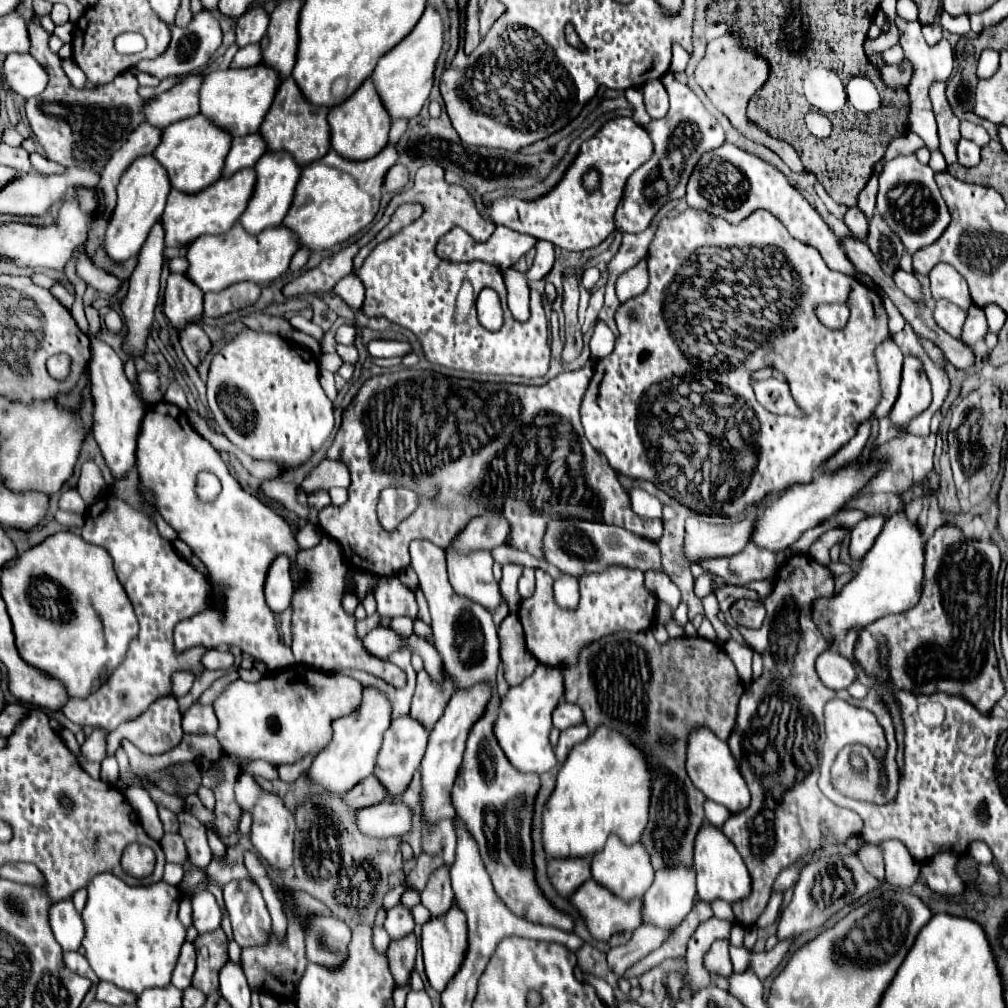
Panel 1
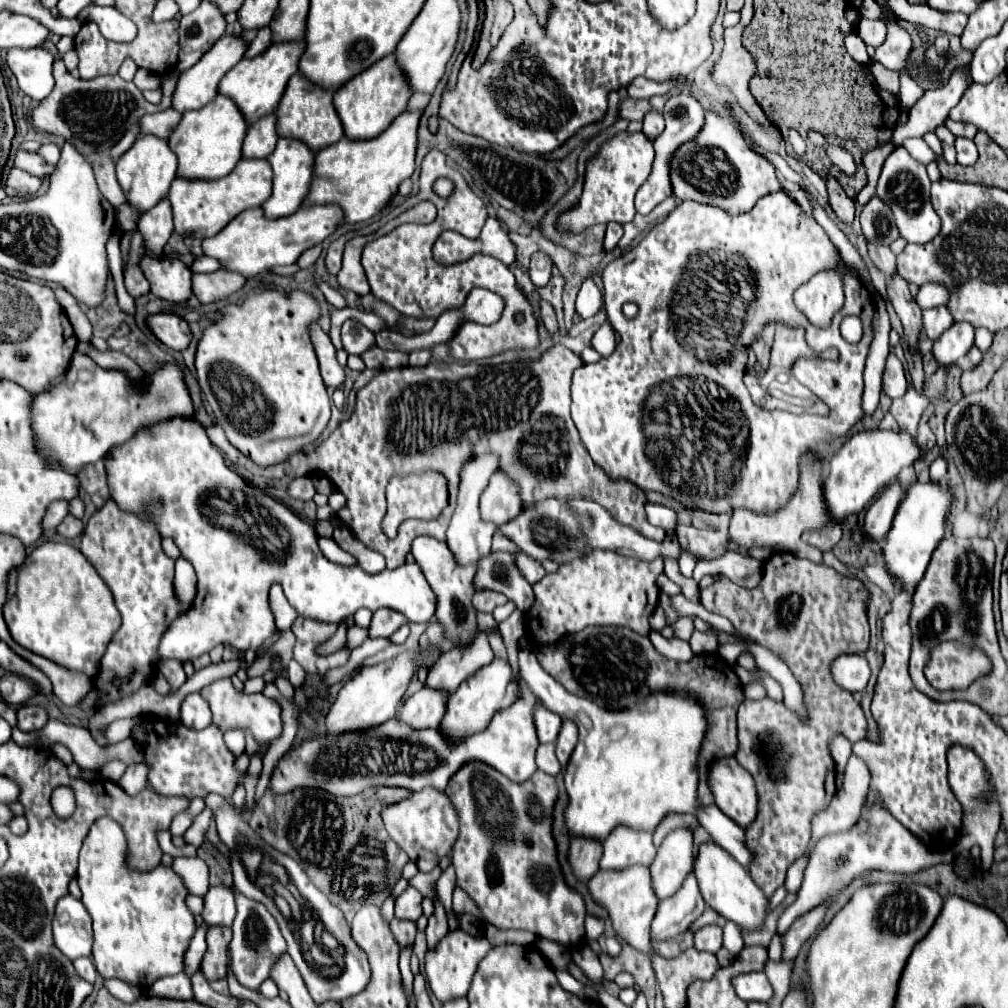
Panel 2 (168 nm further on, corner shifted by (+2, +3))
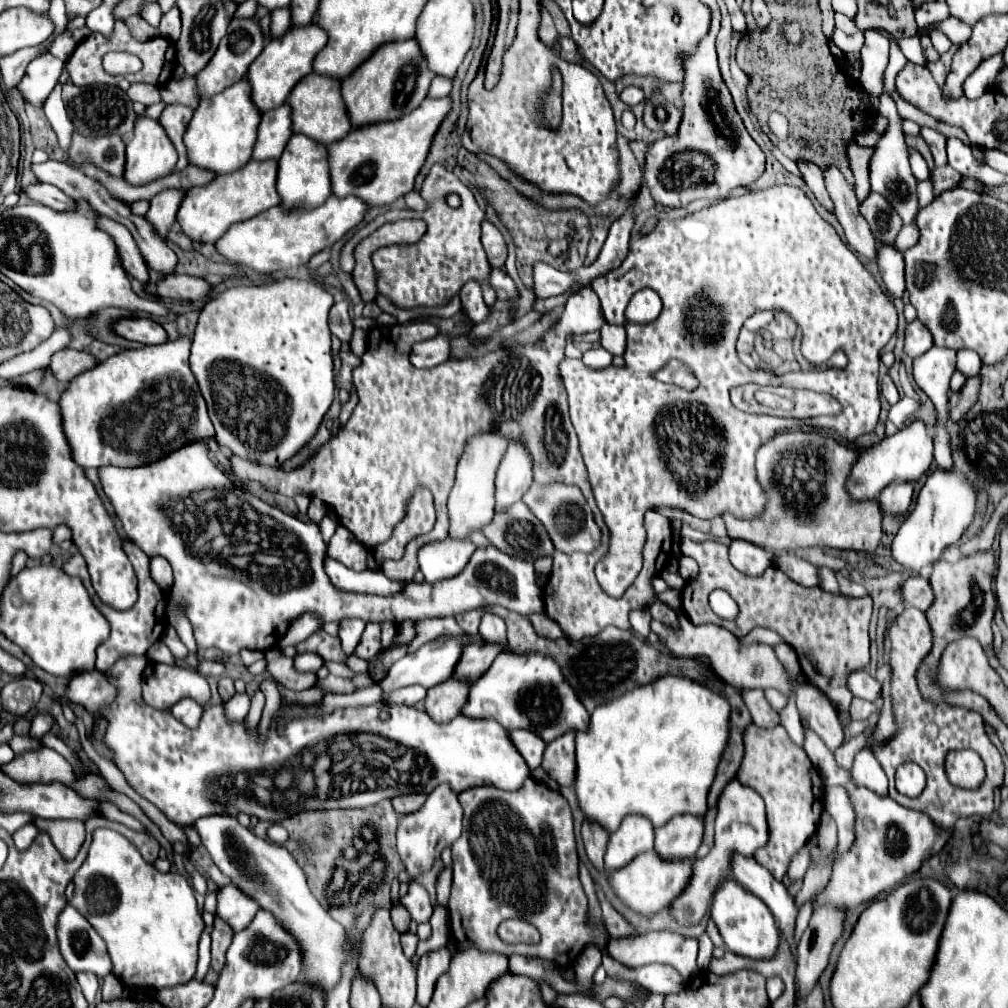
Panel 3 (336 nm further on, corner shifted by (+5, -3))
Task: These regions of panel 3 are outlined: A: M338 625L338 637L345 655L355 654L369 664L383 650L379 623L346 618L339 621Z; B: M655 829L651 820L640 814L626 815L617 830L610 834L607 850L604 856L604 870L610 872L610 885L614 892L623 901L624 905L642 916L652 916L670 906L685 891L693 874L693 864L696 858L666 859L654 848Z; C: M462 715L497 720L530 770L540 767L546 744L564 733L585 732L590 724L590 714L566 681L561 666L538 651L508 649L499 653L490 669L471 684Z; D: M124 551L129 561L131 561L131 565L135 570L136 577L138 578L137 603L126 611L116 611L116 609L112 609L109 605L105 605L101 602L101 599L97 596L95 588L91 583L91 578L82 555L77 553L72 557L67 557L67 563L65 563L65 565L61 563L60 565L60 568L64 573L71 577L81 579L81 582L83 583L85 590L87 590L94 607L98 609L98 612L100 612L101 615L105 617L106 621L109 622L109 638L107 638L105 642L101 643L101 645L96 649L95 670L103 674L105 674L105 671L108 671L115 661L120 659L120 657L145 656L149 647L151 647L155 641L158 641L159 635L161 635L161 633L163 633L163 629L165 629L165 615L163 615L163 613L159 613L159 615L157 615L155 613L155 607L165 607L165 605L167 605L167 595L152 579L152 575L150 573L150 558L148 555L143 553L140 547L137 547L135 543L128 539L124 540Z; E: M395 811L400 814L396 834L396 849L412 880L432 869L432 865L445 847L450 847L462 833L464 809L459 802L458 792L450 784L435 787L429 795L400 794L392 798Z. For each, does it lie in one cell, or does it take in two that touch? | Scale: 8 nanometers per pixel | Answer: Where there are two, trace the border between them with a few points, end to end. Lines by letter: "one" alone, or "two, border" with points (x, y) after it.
A: two, border (366, 622), (360, 638), (354, 653)
B: two, border (654, 848), (648, 848), (645, 851), (639, 852), (626, 864), (610, 872)
C: two, border (507, 730), (515, 728), (531, 730), (545, 744)
D: one
E: two, border (426, 796), (424, 803), (416, 810), (400, 816)

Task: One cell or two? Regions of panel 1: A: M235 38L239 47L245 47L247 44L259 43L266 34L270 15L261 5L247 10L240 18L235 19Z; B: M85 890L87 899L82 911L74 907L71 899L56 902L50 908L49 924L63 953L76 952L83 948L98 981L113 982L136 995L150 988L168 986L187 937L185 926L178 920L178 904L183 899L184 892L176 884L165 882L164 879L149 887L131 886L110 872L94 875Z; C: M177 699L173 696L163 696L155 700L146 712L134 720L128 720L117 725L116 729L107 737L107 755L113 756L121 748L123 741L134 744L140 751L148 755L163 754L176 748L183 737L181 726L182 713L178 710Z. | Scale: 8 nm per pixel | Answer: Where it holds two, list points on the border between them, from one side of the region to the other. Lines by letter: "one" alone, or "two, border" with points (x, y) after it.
A: one
B: two, border (81, 911), (80, 914), (84, 923), (82, 947)
C: one

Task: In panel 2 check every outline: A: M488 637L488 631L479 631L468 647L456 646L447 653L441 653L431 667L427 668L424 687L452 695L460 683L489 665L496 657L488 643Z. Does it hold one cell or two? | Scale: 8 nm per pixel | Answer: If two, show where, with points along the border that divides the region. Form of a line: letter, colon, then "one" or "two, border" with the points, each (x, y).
A: one

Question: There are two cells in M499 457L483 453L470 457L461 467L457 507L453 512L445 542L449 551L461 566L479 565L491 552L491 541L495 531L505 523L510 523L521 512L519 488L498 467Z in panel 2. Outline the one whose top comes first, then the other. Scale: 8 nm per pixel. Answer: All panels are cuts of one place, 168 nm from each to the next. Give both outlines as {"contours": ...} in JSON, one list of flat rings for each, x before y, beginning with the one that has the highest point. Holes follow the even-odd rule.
{"contours":[[[483,453,481,456,470,457,469,462,461,467,457,507,453,512,445,539,456,563,461,566,469,564,477,566,480,560,491,552,491,541,498,529,494,524,486,523,481,518,479,500,491,476,499,470,498,463,499,457,495,454]],[[497,470,481,493,479,512,486,523,494,524,497,529,513,521,521,512,518,485]]]}

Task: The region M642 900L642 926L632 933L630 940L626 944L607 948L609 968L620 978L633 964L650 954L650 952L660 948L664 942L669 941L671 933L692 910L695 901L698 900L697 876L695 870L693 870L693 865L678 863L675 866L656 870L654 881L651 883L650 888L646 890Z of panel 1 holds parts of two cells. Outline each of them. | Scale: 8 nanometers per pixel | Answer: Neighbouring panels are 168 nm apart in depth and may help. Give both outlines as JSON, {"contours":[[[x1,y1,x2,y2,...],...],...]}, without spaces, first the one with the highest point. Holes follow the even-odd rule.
{"contours":[[[678,863,656,870,654,881,646,890,643,900,643,923,654,923,655,926,674,931,682,919,690,913,697,901,697,876,693,865]],[[643,923,632,933,626,944,607,948,609,968,618,977,623,977,633,964,669,941,671,933,669,928,658,927,654,923]]]}

